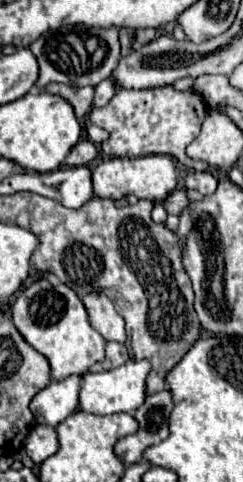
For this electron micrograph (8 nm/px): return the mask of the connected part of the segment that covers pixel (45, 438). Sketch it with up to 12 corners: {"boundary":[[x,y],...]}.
{"boundary":[[33,426],[23,442],[27,456],[41,460],[57,452],[53,428]]}

